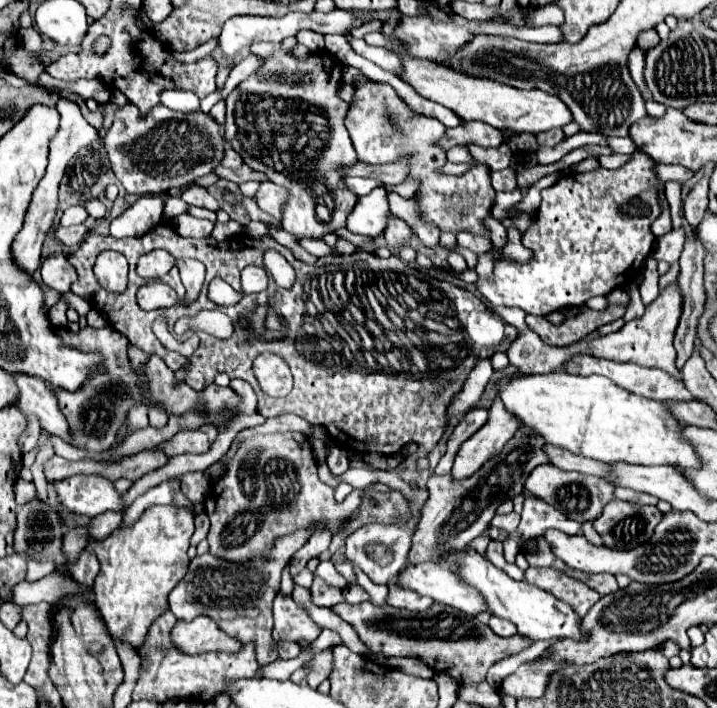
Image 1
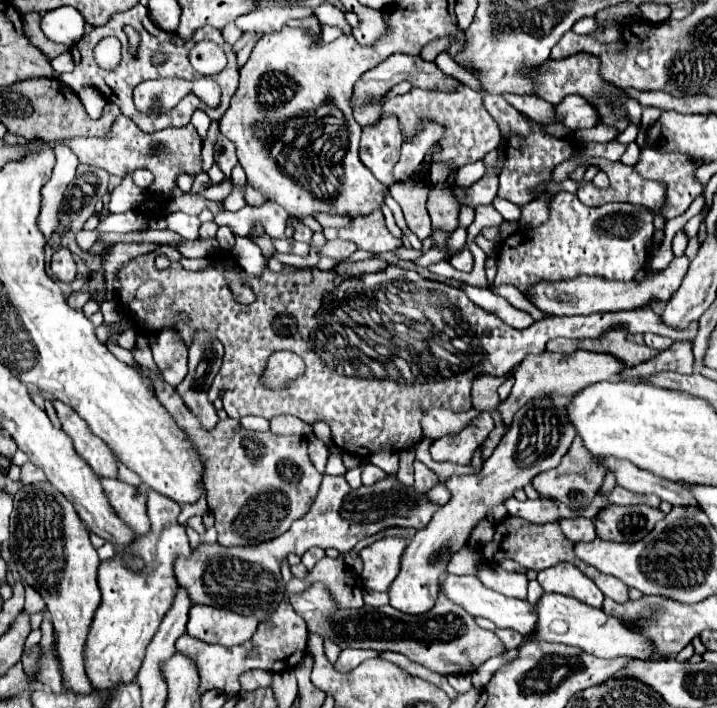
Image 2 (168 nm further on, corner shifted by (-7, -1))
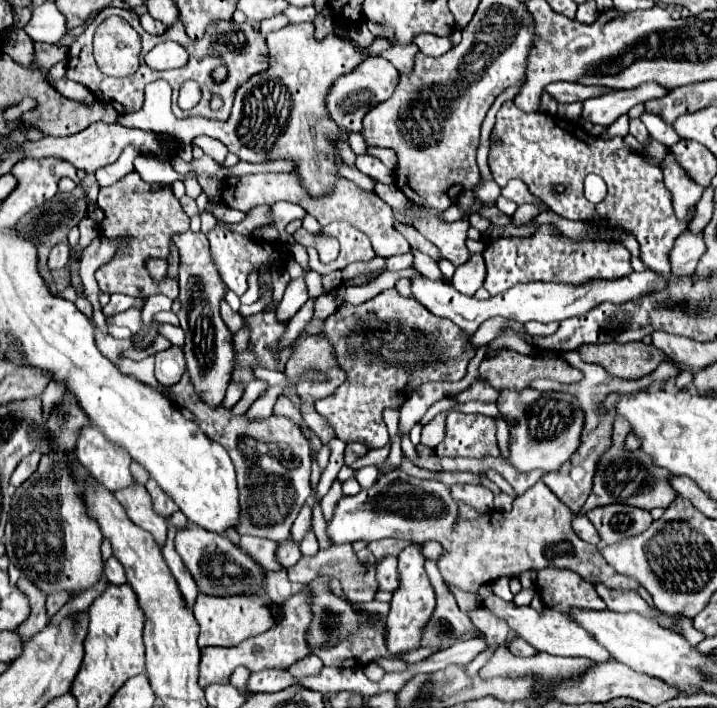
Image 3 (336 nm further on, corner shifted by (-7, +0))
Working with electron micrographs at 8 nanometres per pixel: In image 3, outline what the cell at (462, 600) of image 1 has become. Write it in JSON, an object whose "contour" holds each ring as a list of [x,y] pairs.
{"contour":[[[488,595],[482,605],[496,613],[496,617],[504,619],[508,623],[508,627],[522,639],[526,639],[536,651],[546,651],[546,653],[552,653],[552,655],[564,655],[564,657],[588,657],[588,659],[594,659],[594,661],[606,661],[610,659],[608,651],[604,647],[600,647],[596,643],[596,639],[592,639],[590,633],[586,633],[578,623],[574,623],[572,619],[568,619],[566,615],[554,611],[554,609],[544,609],[544,611],[536,611],[532,609],[530,605],[526,607],[518,607],[516,603],[512,601],[504,601],[500,599],[498,595]]]}

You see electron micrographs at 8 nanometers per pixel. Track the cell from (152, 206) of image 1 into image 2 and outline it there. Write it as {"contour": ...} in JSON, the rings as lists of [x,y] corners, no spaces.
{"contour":[[[223,181],[222,183],[215,184],[214,188],[208,188],[208,190],[202,190],[198,196],[202,196],[202,198],[206,198],[212,201],[222,201],[224,200],[233,189],[232,183],[227,183]]]}

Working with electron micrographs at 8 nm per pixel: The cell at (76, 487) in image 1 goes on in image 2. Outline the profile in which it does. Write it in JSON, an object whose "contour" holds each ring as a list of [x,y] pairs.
{"contour":[[[102,480],[102,486],[106,490],[106,496],[110,500],[110,504],[114,506],[114,510],[118,512],[118,516],[128,522],[128,526],[136,532],[136,534],[148,534],[150,530],[150,520],[146,514],[146,494],[136,488],[130,486],[122,480]]]}

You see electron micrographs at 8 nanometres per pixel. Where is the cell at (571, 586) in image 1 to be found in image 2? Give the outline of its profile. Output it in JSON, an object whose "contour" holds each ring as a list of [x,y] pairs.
{"contour":[[[556,564],[554,568],[548,568],[544,572],[538,572],[538,582],[544,588],[544,592],[556,592],[564,596],[572,596],[584,604],[590,606],[602,606],[604,594],[600,588],[584,576],[574,564]]]}

